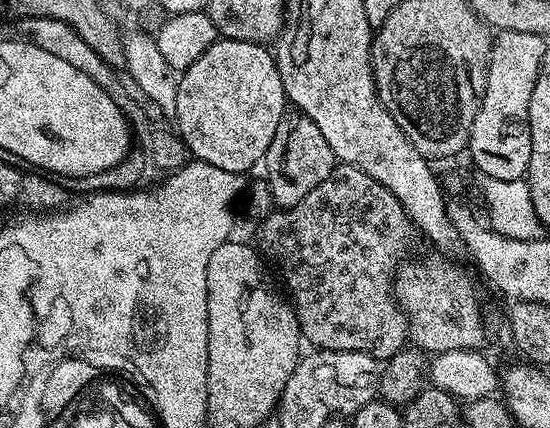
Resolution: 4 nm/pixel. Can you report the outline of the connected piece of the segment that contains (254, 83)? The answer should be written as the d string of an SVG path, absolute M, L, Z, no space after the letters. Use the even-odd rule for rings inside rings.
M210 44L209 48L187 67L173 82L168 108L174 112L173 130L186 154L193 157L198 166L224 173L245 173L256 166L275 135L277 120L283 115L281 88L277 85L277 74L259 57L252 57L239 49L226 45Z

